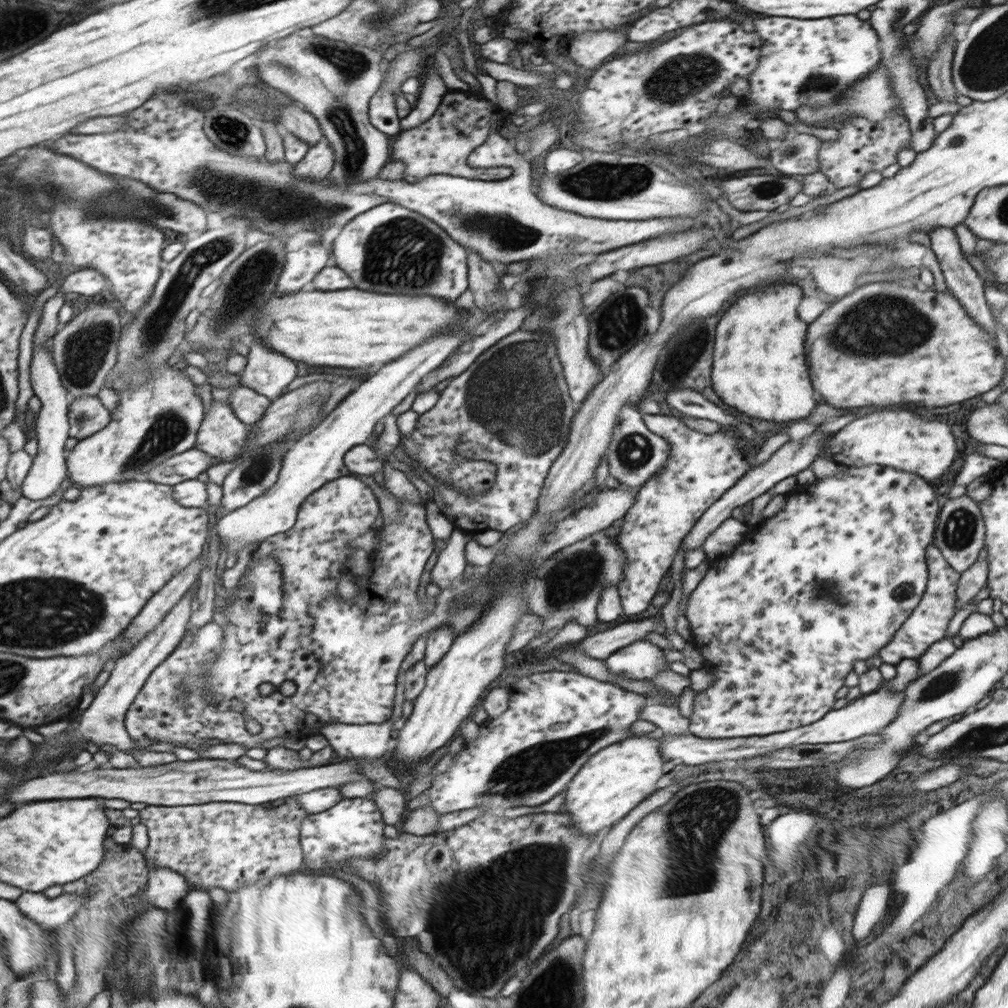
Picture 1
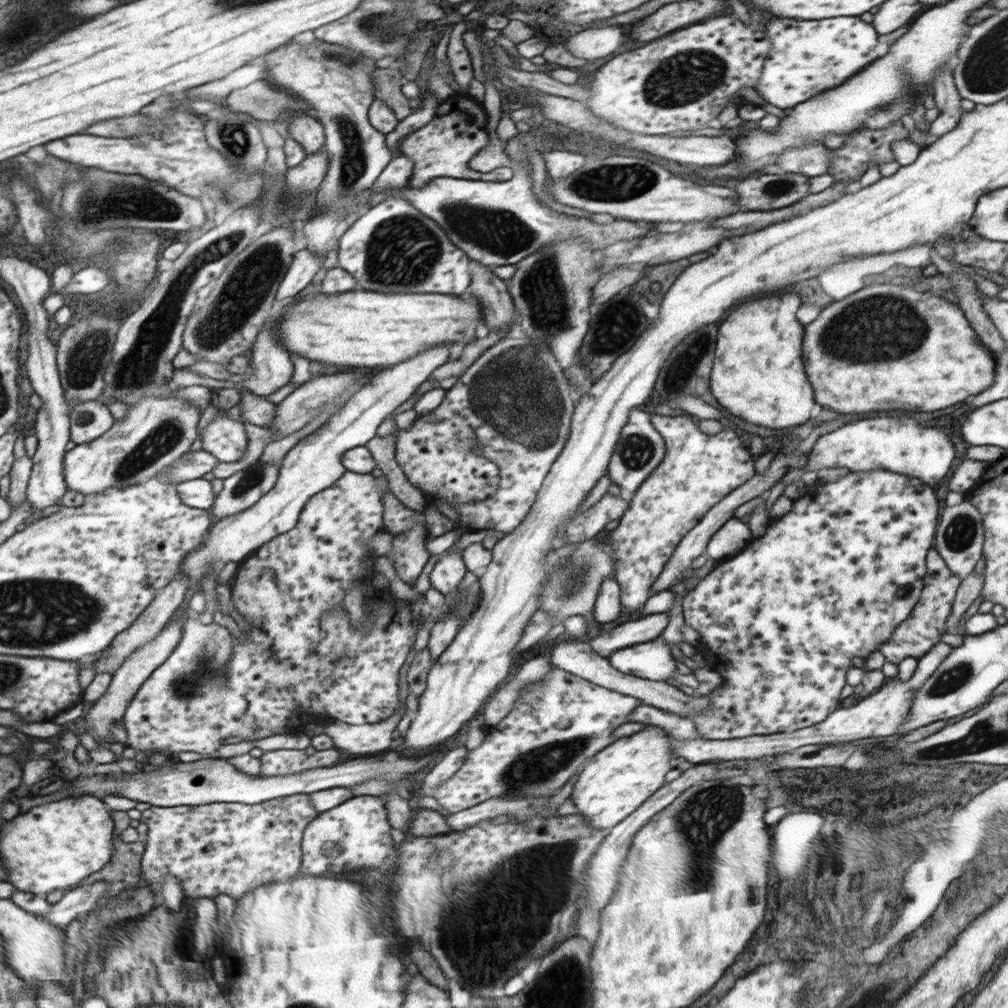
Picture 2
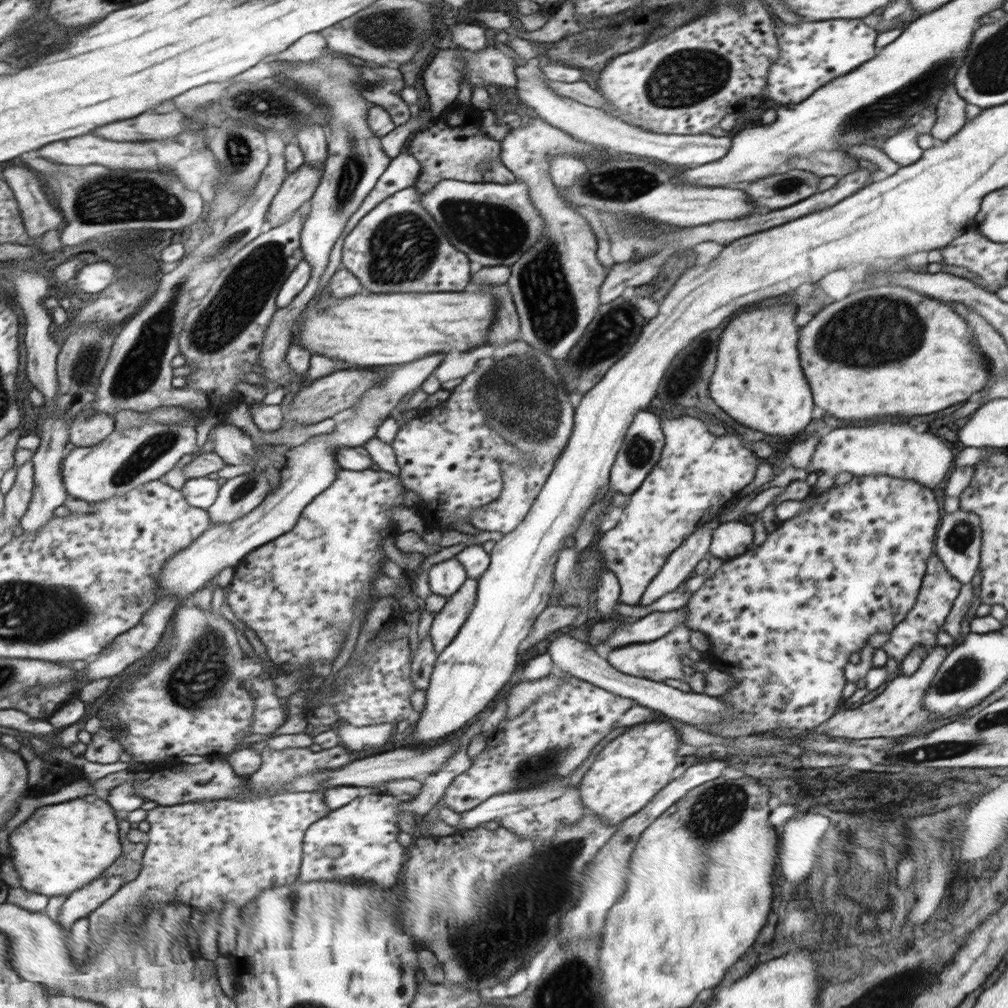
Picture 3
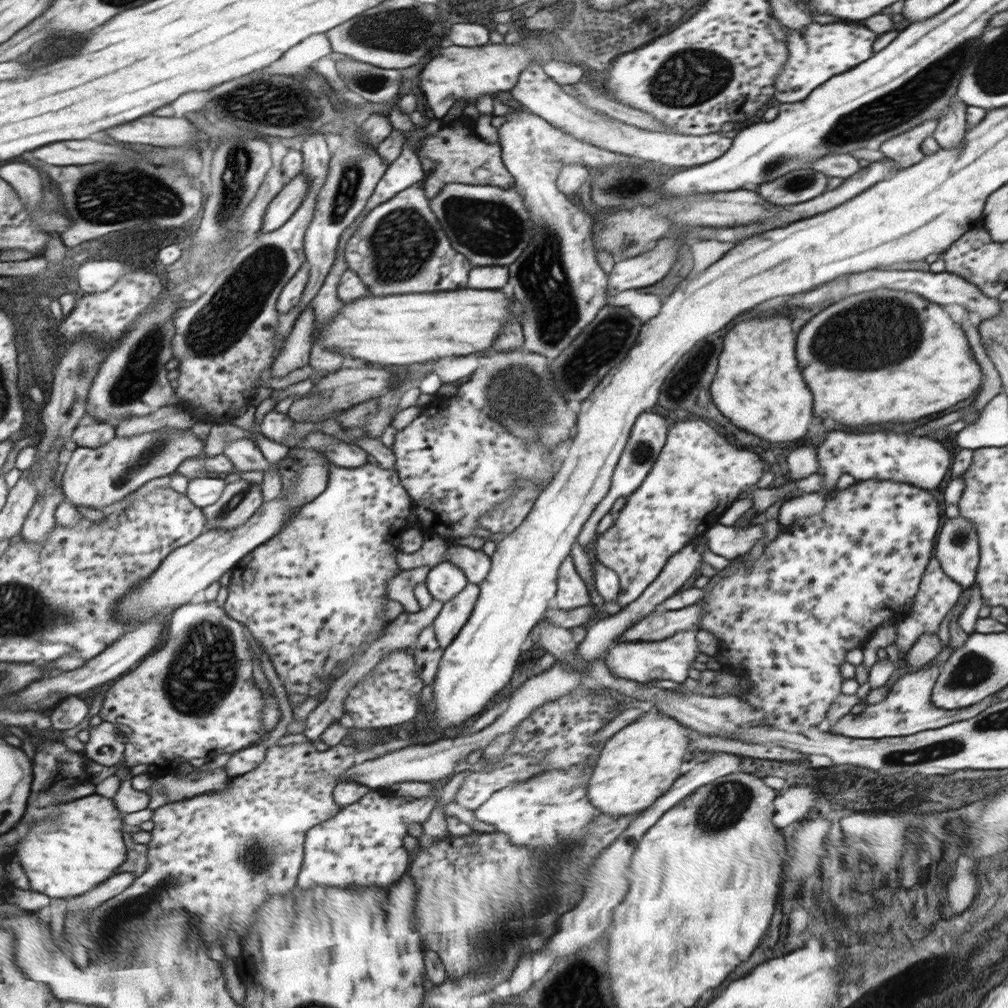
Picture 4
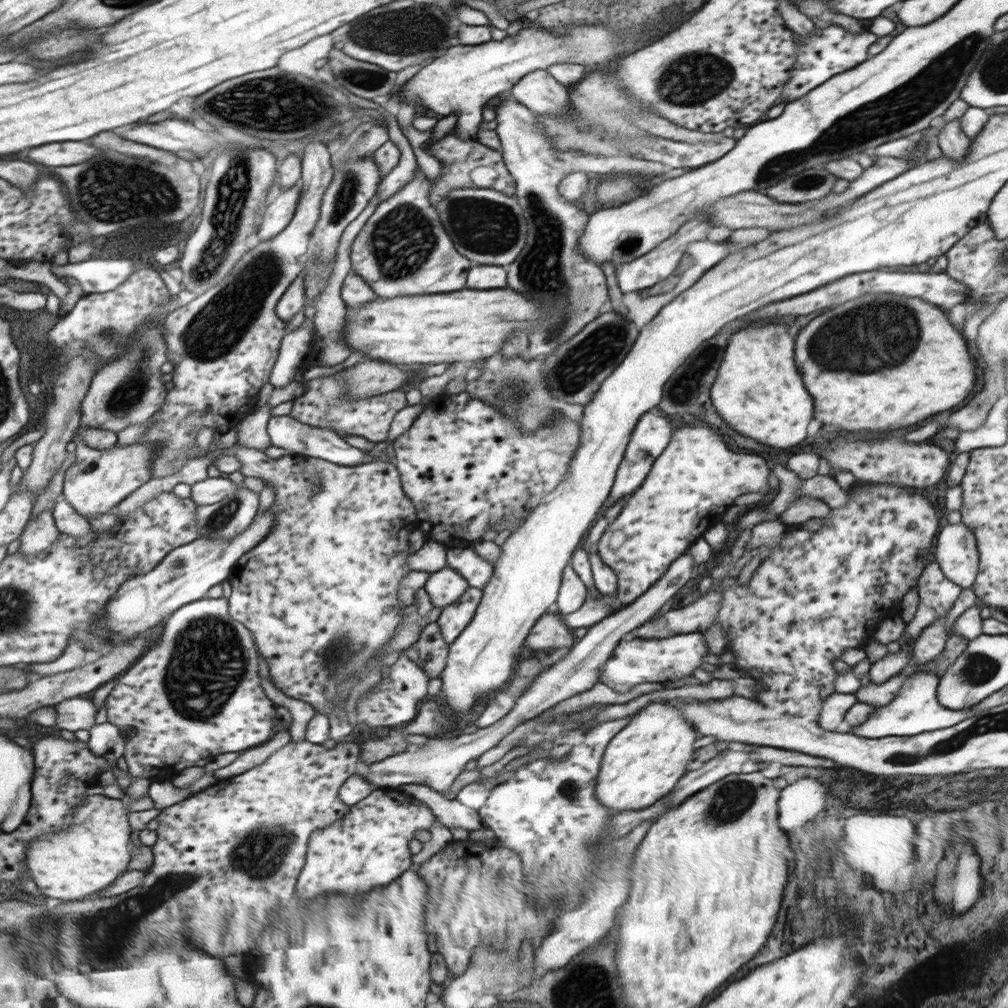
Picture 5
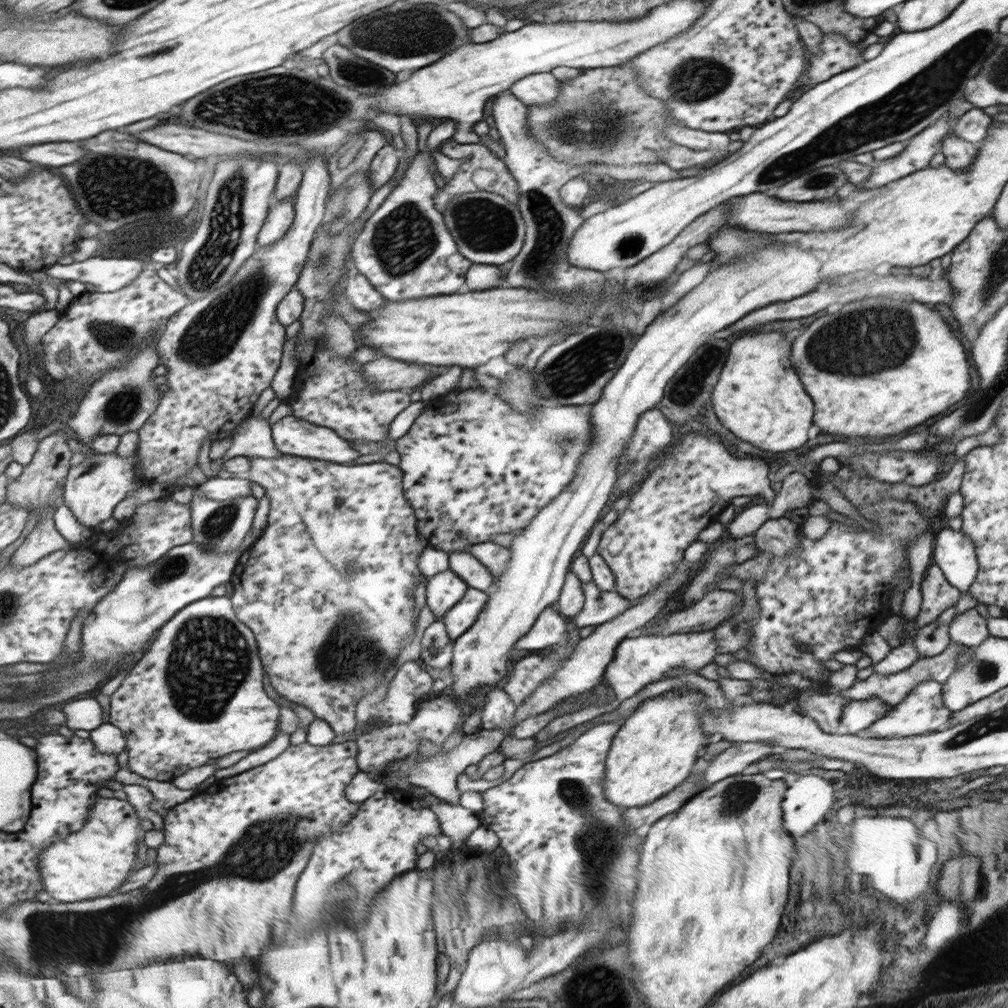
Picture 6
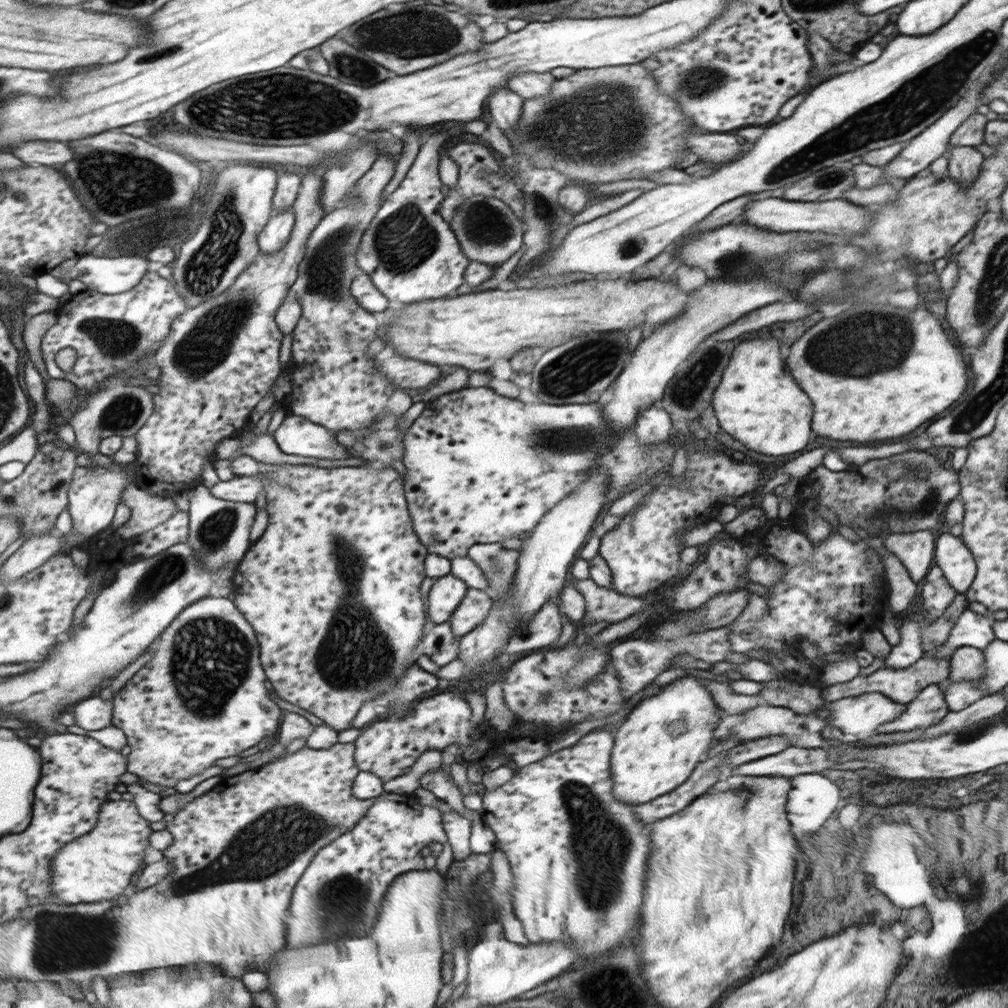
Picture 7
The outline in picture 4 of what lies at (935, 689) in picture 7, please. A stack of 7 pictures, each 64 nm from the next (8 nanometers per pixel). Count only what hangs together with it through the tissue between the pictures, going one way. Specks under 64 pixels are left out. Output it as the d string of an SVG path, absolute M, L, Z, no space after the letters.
M934 662L922 669L907 673L894 682L890 687L890 693L884 700L876 704L868 704L860 713L848 713L838 719L834 725L825 727L832 734L842 734L850 738L886 738L908 736L923 730L942 728L961 720L968 720L986 710L988 706L995 704L996 693L992 693L984 700L965 709L942 710L932 704L932 687L936 684L940 667L934 666Z

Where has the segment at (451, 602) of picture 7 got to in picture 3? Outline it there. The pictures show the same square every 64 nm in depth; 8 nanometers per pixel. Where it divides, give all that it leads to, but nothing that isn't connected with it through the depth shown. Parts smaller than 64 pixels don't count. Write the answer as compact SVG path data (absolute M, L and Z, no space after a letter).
M456 557L432 565L428 572L431 592L446 598L456 593L466 579L464 566Z

